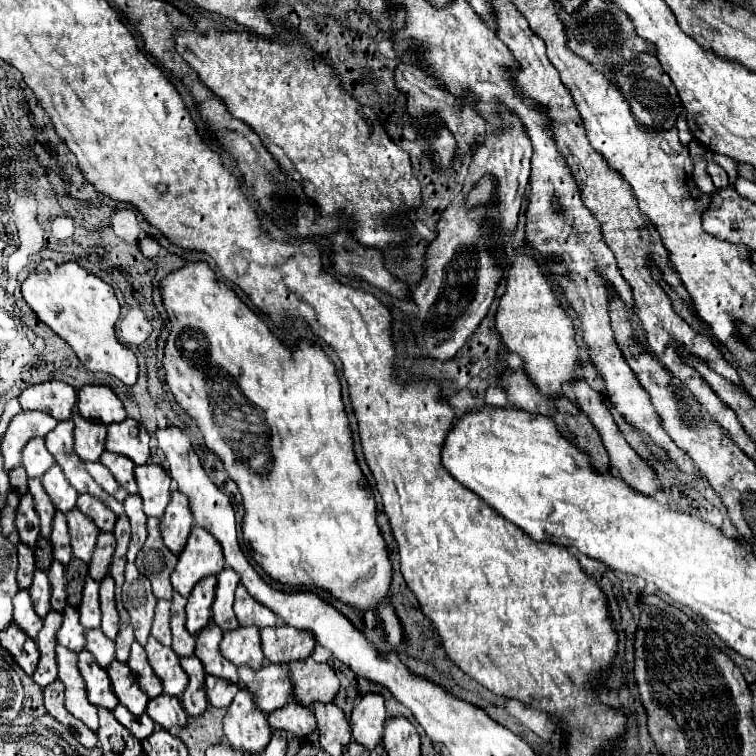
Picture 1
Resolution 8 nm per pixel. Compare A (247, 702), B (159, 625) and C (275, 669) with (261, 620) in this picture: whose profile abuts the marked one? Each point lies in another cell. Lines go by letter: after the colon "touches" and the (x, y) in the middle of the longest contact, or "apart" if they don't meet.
A: apart
B: apart
C: apart

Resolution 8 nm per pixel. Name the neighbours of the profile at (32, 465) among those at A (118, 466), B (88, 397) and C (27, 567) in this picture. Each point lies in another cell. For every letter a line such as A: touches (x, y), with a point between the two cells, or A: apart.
A: apart
B: apart
C: apart

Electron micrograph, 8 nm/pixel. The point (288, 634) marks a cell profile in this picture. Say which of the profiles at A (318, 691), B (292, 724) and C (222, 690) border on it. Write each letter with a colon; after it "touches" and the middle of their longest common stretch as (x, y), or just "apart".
A: touches (299, 659)
B: apart
C: apart

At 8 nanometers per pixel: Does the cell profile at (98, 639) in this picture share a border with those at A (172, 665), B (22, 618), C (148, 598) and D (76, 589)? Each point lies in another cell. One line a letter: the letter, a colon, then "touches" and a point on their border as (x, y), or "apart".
A: apart
B: apart
C: apart
D: apart

